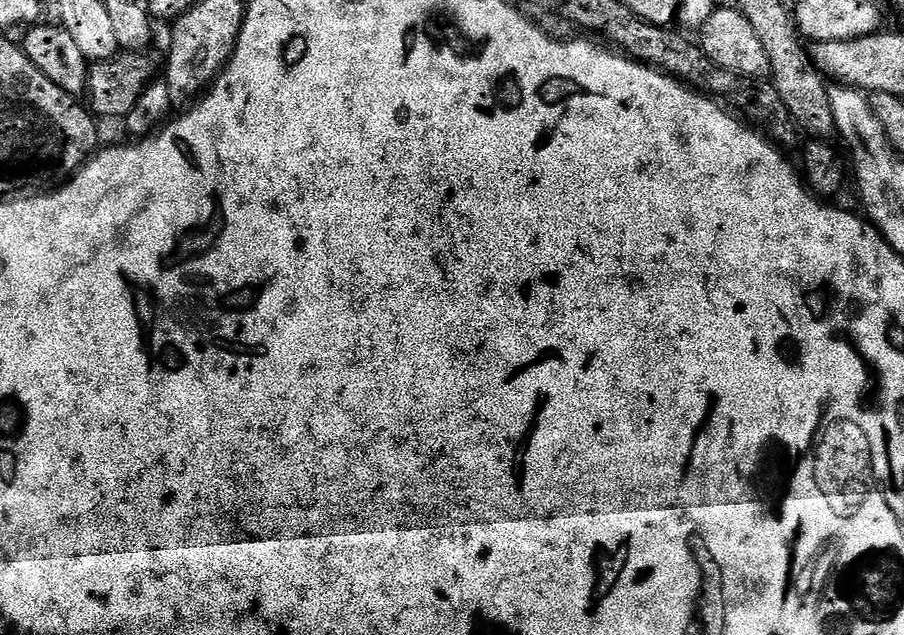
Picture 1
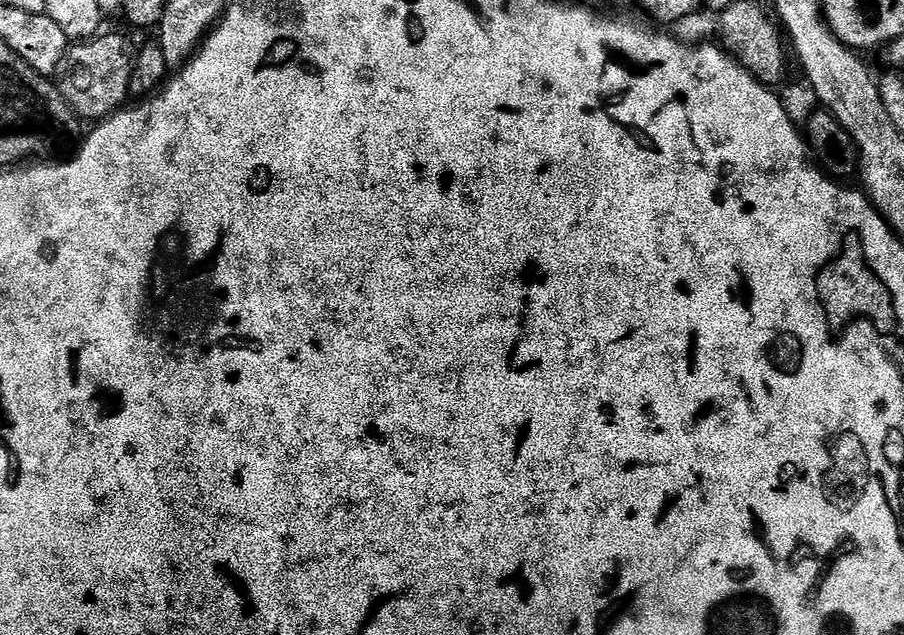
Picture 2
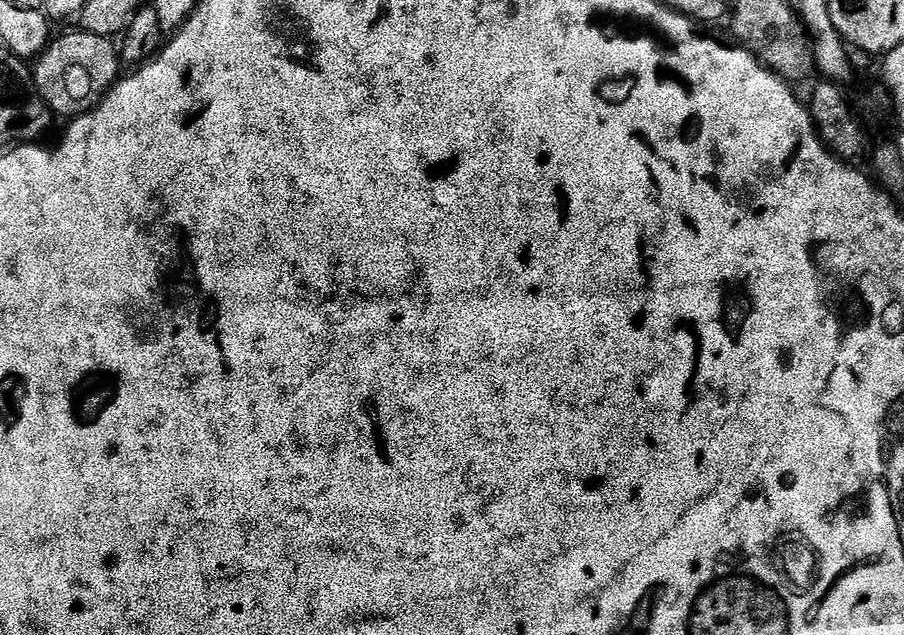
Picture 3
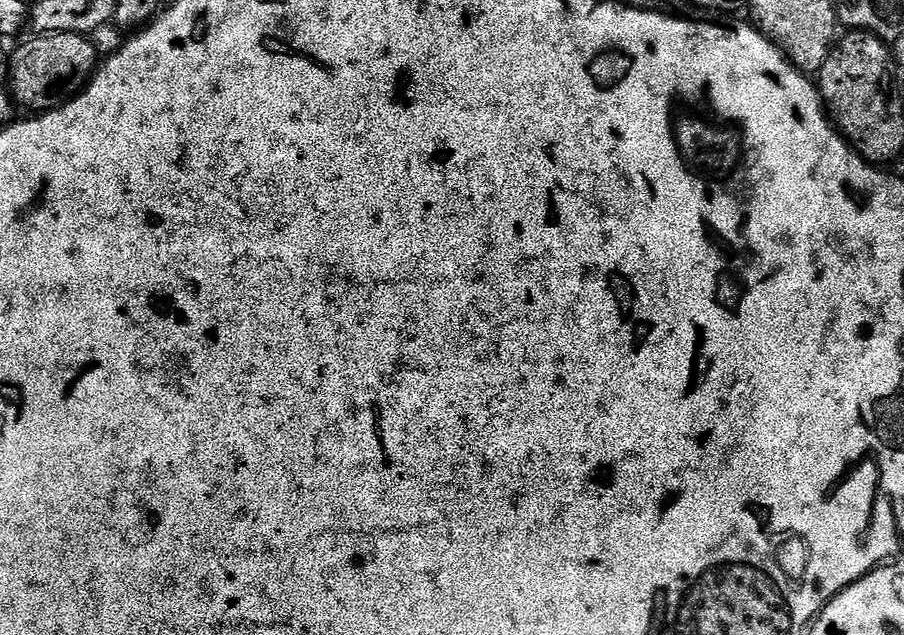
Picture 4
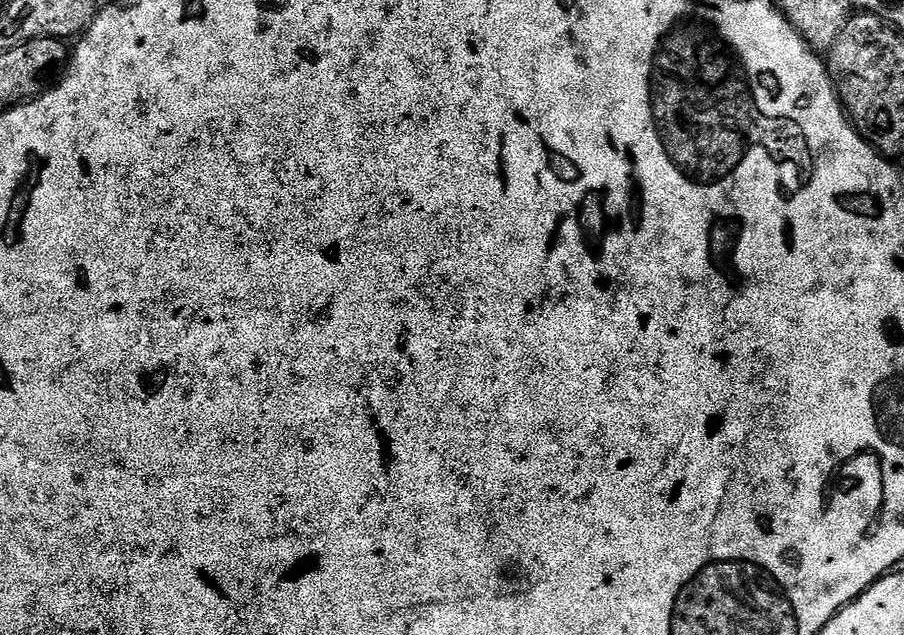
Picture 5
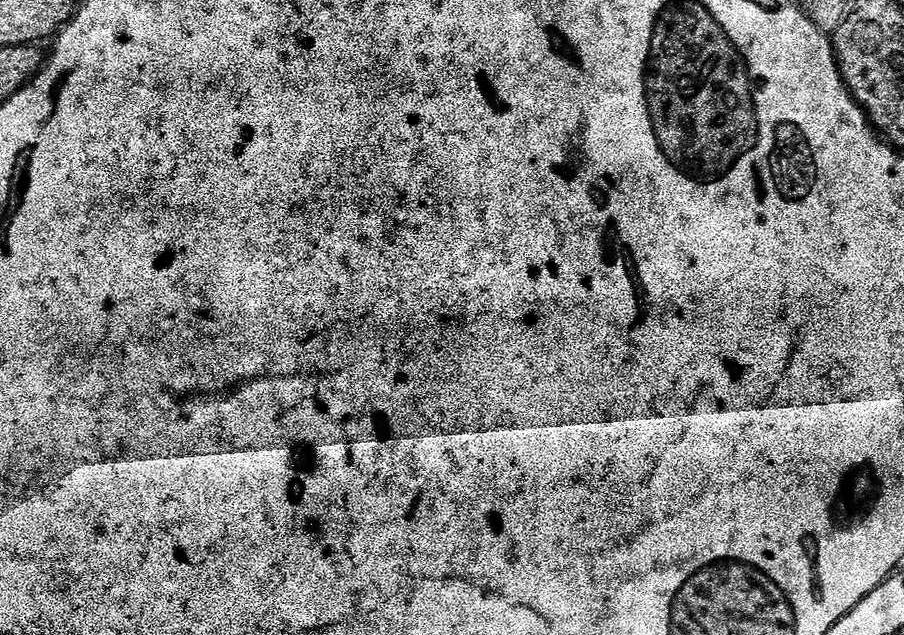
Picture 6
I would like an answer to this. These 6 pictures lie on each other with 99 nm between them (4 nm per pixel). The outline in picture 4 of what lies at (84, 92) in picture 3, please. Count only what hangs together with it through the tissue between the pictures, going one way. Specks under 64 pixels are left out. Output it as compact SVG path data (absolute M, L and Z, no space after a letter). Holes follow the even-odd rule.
M50 32L36 34L31 37L16 53L10 56L10 91L12 99L17 105L29 108L29 113L43 114L52 111L53 108L72 99L79 92L83 92L89 80L96 75L98 59L96 60L96 48L91 44L87 35L79 32Z

